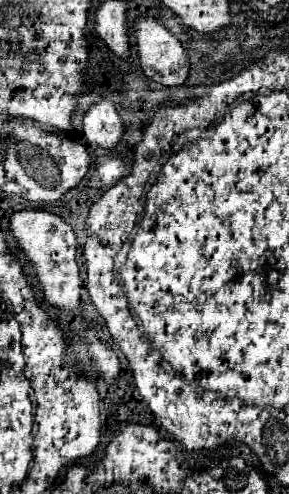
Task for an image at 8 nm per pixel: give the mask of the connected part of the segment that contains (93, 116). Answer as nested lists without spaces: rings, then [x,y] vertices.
[[[101,94],[101,100],[93,104],[83,116],[83,136],[89,144],[103,148],[115,148],[123,134],[123,122],[117,116],[113,102]]]

